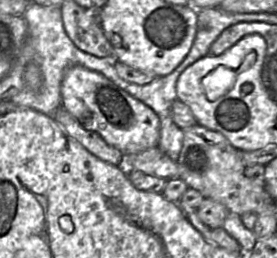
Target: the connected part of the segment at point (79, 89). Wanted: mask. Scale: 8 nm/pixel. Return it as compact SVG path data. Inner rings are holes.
M74 65L66 70L61 83L61 107L78 119L86 130L98 133L124 156L159 144L160 122L157 114L102 74L84 66Z

